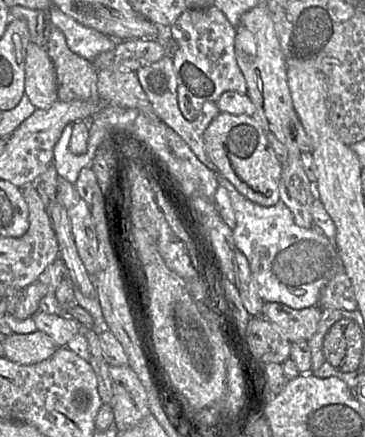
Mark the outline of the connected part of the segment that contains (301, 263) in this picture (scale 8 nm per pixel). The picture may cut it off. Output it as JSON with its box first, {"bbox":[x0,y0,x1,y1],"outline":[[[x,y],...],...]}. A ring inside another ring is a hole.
{"bbox":[217,172,344,310],"outline":[[[217,172],[220,186],[229,193],[236,217],[236,226],[233,229],[233,239],[236,249],[247,258],[251,273],[256,282],[256,289],[264,302],[278,302],[290,308],[301,310],[318,305],[321,292],[325,285],[338,273],[344,271],[343,263],[335,245],[335,238],[329,239],[321,230],[313,226],[303,228],[294,222],[290,209],[279,200],[274,206],[258,205],[242,194],[223,176]]]}

